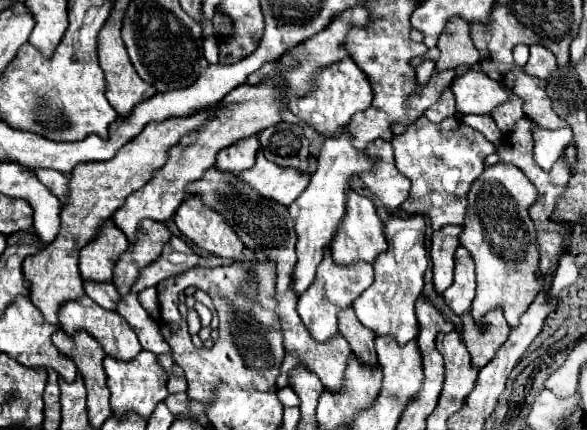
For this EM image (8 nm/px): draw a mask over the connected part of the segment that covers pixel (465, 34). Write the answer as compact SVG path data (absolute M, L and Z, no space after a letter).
M458 16L450 18L444 32L438 38L440 60L436 62L438 70L450 70L460 64L474 66L478 64L476 46L470 40L470 24Z

